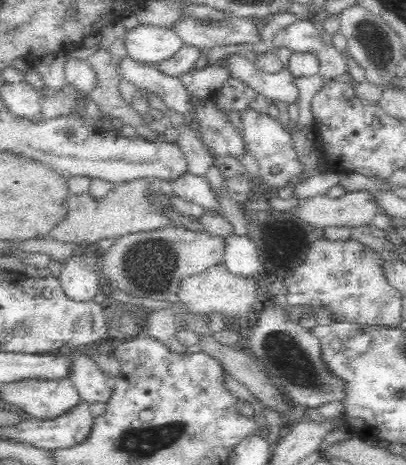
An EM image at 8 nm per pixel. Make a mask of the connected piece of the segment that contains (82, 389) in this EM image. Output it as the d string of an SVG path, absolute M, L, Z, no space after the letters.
M72 350L74 355L74 366L71 372L71 379L76 390L79 392L84 403L94 404L96 402L107 403L115 389L115 377L108 376L102 372L84 350Z

